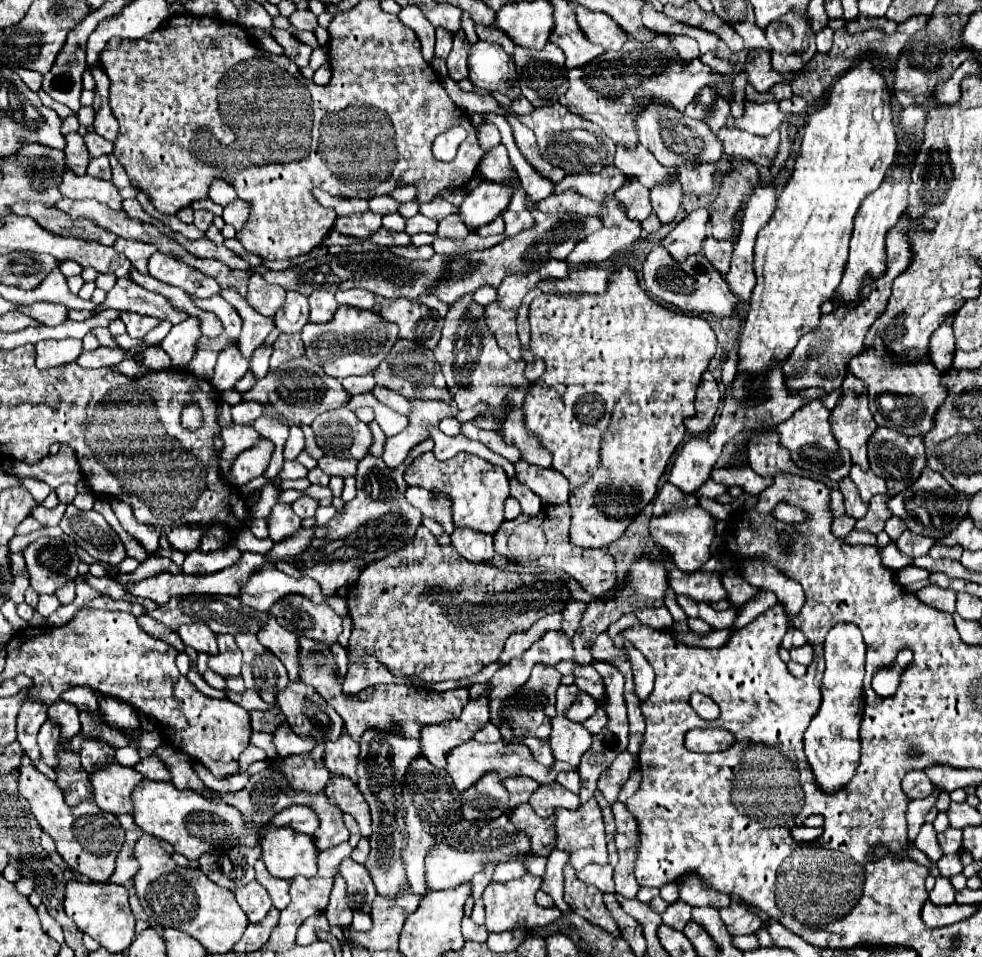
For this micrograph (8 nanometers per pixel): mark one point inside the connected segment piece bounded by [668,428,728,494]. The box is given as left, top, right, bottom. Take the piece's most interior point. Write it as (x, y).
(692, 467)

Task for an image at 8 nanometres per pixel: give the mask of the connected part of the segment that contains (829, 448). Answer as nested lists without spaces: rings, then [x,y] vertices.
[[[814,400],[806,404],[804,408],[800,408],[798,412],[794,412],[792,418],[776,426],[776,432],[780,434],[780,444],[790,450],[790,456],[796,462],[796,466],[816,476],[828,476],[832,480],[842,480],[844,476],[848,476],[850,466],[852,466],[850,452],[838,446],[830,428],[830,410],[824,408],[820,400]]]

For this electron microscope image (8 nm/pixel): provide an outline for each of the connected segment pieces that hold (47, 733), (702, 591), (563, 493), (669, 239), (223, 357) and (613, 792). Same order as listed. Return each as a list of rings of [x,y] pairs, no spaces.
[[[46,720],[40,728],[40,734],[38,734],[38,746],[40,746],[40,752],[42,752],[42,758],[48,766],[56,766],[56,744],[58,744],[58,738],[60,738],[60,726],[58,724],[52,724],[52,720]]]
[[[672,562],[664,564],[666,578],[670,588],[676,594],[686,594],[700,602],[718,602],[728,598],[728,592],[722,586],[720,572],[696,572],[696,574],[682,574]]]
[[[524,460],[516,462],[516,478],[542,498],[544,506],[564,504],[568,500],[568,480],[554,468],[536,468]]]
[[[698,208],[690,212],[660,244],[678,262],[684,262],[688,256],[698,254],[702,250],[702,242],[706,238],[706,224],[708,224],[708,212]]]
[[[230,346],[230,348],[222,350],[220,356],[218,356],[218,364],[216,364],[212,384],[218,390],[234,388],[234,384],[248,372],[248,364],[250,362],[246,358],[242,358],[242,354],[236,346]]]
[[[624,750],[616,756],[616,760],[612,762],[612,766],[608,770],[602,772],[600,780],[598,780],[598,790],[604,794],[604,798],[614,804],[618,798],[618,792],[622,788],[622,784],[628,780],[630,770],[636,766],[636,758]]]

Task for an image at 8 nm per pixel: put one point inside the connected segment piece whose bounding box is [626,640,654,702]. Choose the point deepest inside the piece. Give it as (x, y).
(643, 676)

